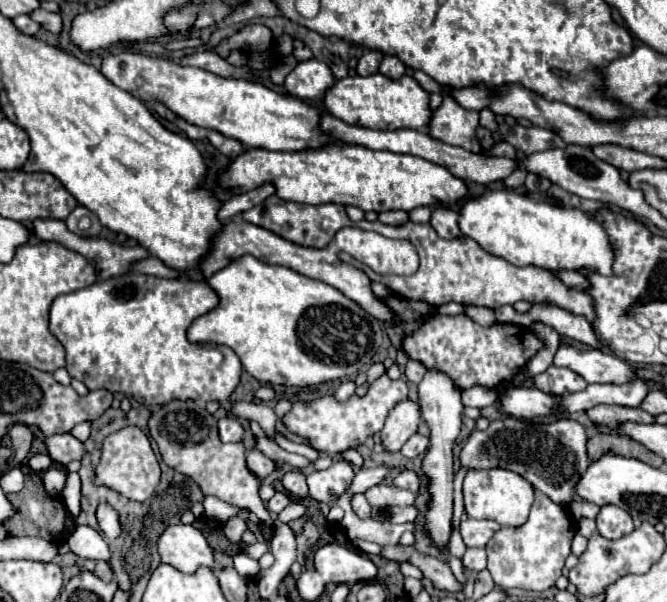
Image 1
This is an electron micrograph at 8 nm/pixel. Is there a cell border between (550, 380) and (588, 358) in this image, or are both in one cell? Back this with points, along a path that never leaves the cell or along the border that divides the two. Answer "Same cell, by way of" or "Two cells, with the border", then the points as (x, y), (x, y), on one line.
Two cells, with the border (554, 364), (555, 367), (568, 367), (572, 369), (575, 373), (581, 375), (588, 384)

